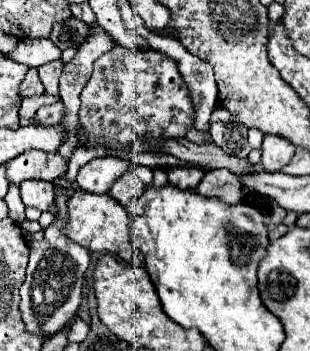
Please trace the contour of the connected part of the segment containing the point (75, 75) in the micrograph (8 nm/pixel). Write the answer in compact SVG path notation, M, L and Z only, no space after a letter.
M92 25L94 35L78 49L76 57L64 65L62 75L60 75L60 97L62 103L66 107L66 117L62 121L62 125L66 127L68 135L64 139L64 145L60 147L60 155L70 159L72 151L76 149L76 129L78 129L78 107L80 107L80 93L84 89L84 85L90 79L92 73L92 65L94 61L112 49L112 37L106 35L106 31L102 31L98 25Z

